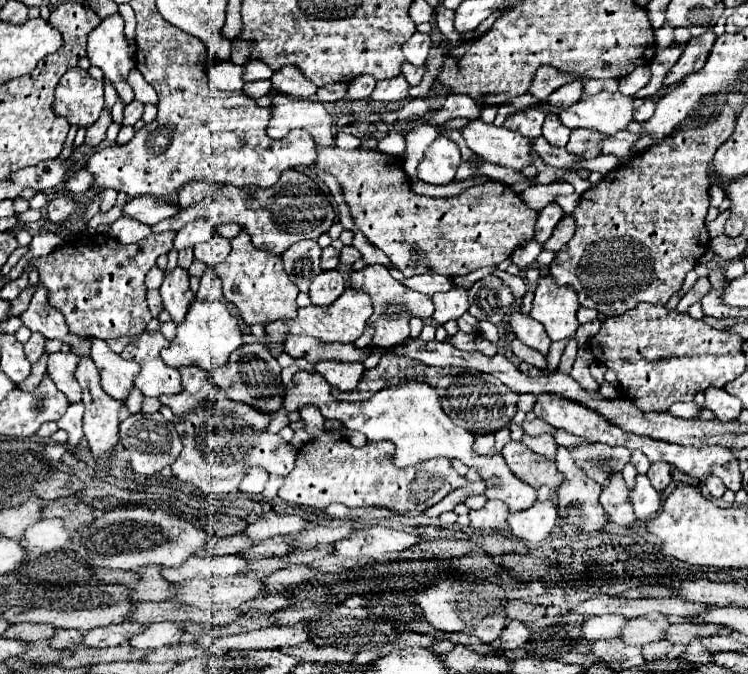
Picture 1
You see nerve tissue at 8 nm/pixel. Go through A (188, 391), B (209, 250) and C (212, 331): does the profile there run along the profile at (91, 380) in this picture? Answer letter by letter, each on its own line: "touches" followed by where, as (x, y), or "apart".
A: apart
B: apart
C: apart

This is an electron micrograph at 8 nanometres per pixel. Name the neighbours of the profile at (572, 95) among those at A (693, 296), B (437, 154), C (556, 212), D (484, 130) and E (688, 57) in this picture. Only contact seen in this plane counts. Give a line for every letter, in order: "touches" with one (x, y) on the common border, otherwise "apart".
A: apart
B: apart
C: apart
D: apart
E: apart

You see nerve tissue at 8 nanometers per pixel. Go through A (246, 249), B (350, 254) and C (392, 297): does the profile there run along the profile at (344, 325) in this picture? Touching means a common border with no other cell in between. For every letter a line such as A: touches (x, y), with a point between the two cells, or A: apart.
A: touches (283, 319)
B: apart
C: touches (368, 296)

